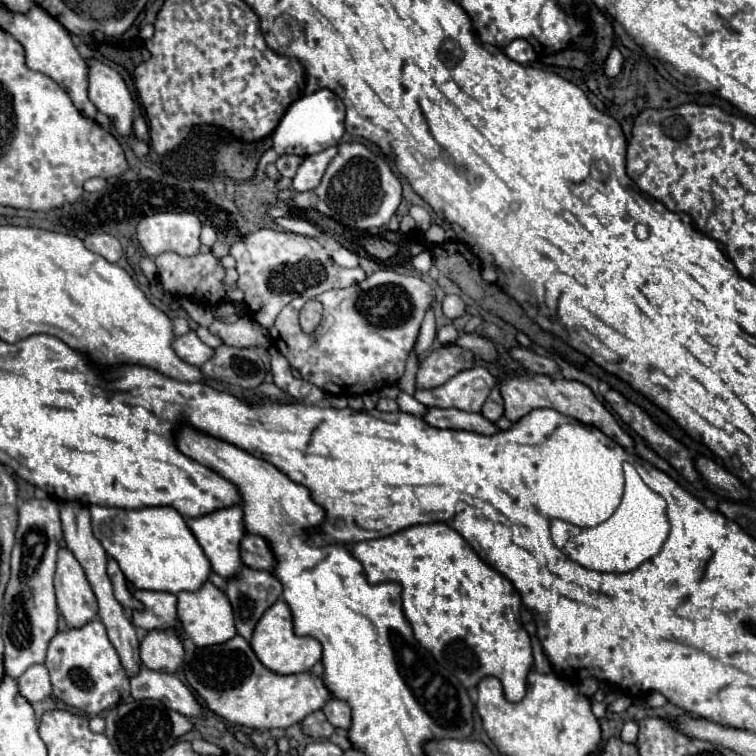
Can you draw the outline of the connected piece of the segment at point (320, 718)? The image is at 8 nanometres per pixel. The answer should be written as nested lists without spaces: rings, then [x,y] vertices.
[[[315,711],[315,713],[311,713],[311,715],[307,715],[303,719],[303,733],[311,735],[311,737],[327,739],[327,737],[331,737],[335,733],[335,727],[329,725],[323,711]]]

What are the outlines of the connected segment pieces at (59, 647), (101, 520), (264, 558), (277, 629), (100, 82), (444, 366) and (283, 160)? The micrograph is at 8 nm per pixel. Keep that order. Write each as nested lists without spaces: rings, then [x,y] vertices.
[[[99,619],[87,623],[81,629],[59,631],[49,643],[45,667],[51,675],[53,695],[65,705],[83,711],[87,719],[93,719],[105,709],[131,699],[129,679],[119,663],[115,647],[107,639],[105,625]]]
[[[91,505],[93,535],[101,541],[107,557],[115,559],[135,589],[149,591],[197,591],[209,577],[211,565],[185,519],[173,507],[115,509]]]
[[[247,535],[241,541],[241,559],[247,567],[259,571],[275,571],[277,559],[273,557],[273,549],[269,541],[261,535]]]
[[[279,599],[275,605],[271,605],[265,611],[265,615],[259,619],[259,623],[255,627],[255,633],[253,633],[253,639],[251,639],[251,647],[253,647],[255,655],[259,657],[259,661],[267,669],[271,669],[275,673],[281,673],[281,675],[309,671],[315,663],[321,661],[321,655],[323,655],[321,643],[317,639],[295,635],[291,609],[283,599]]]
[[[85,59],[89,67],[89,99],[105,113],[121,135],[129,135],[133,125],[133,99],[121,75],[99,59]]]
[[[455,343],[441,345],[427,353],[419,363],[417,371],[417,387],[419,389],[435,389],[447,383],[457,373],[475,367],[475,355]]]
[[[283,155],[283,157],[279,157],[279,159],[275,161],[275,165],[277,165],[277,169],[279,169],[279,173],[281,173],[283,177],[293,177],[293,175],[297,173],[301,161],[303,161],[303,159],[297,157],[297,155]]]

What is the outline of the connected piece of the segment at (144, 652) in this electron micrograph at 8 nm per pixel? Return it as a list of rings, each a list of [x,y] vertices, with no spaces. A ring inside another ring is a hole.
[[[149,631],[141,641],[141,661],[159,673],[177,673],[183,665],[183,643],[173,631]]]

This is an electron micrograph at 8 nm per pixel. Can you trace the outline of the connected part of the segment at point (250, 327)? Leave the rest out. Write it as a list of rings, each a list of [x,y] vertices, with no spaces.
[[[243,315],[235,323],[223,323],[223,321],[213,321],[209,325],[209,331],[217,337],[223,339],[225,345],[247,349],[247,347],[259,347],[259,349],[269,349],[271,337],[269,331],[263,325],[257,325],[253,317]]]

